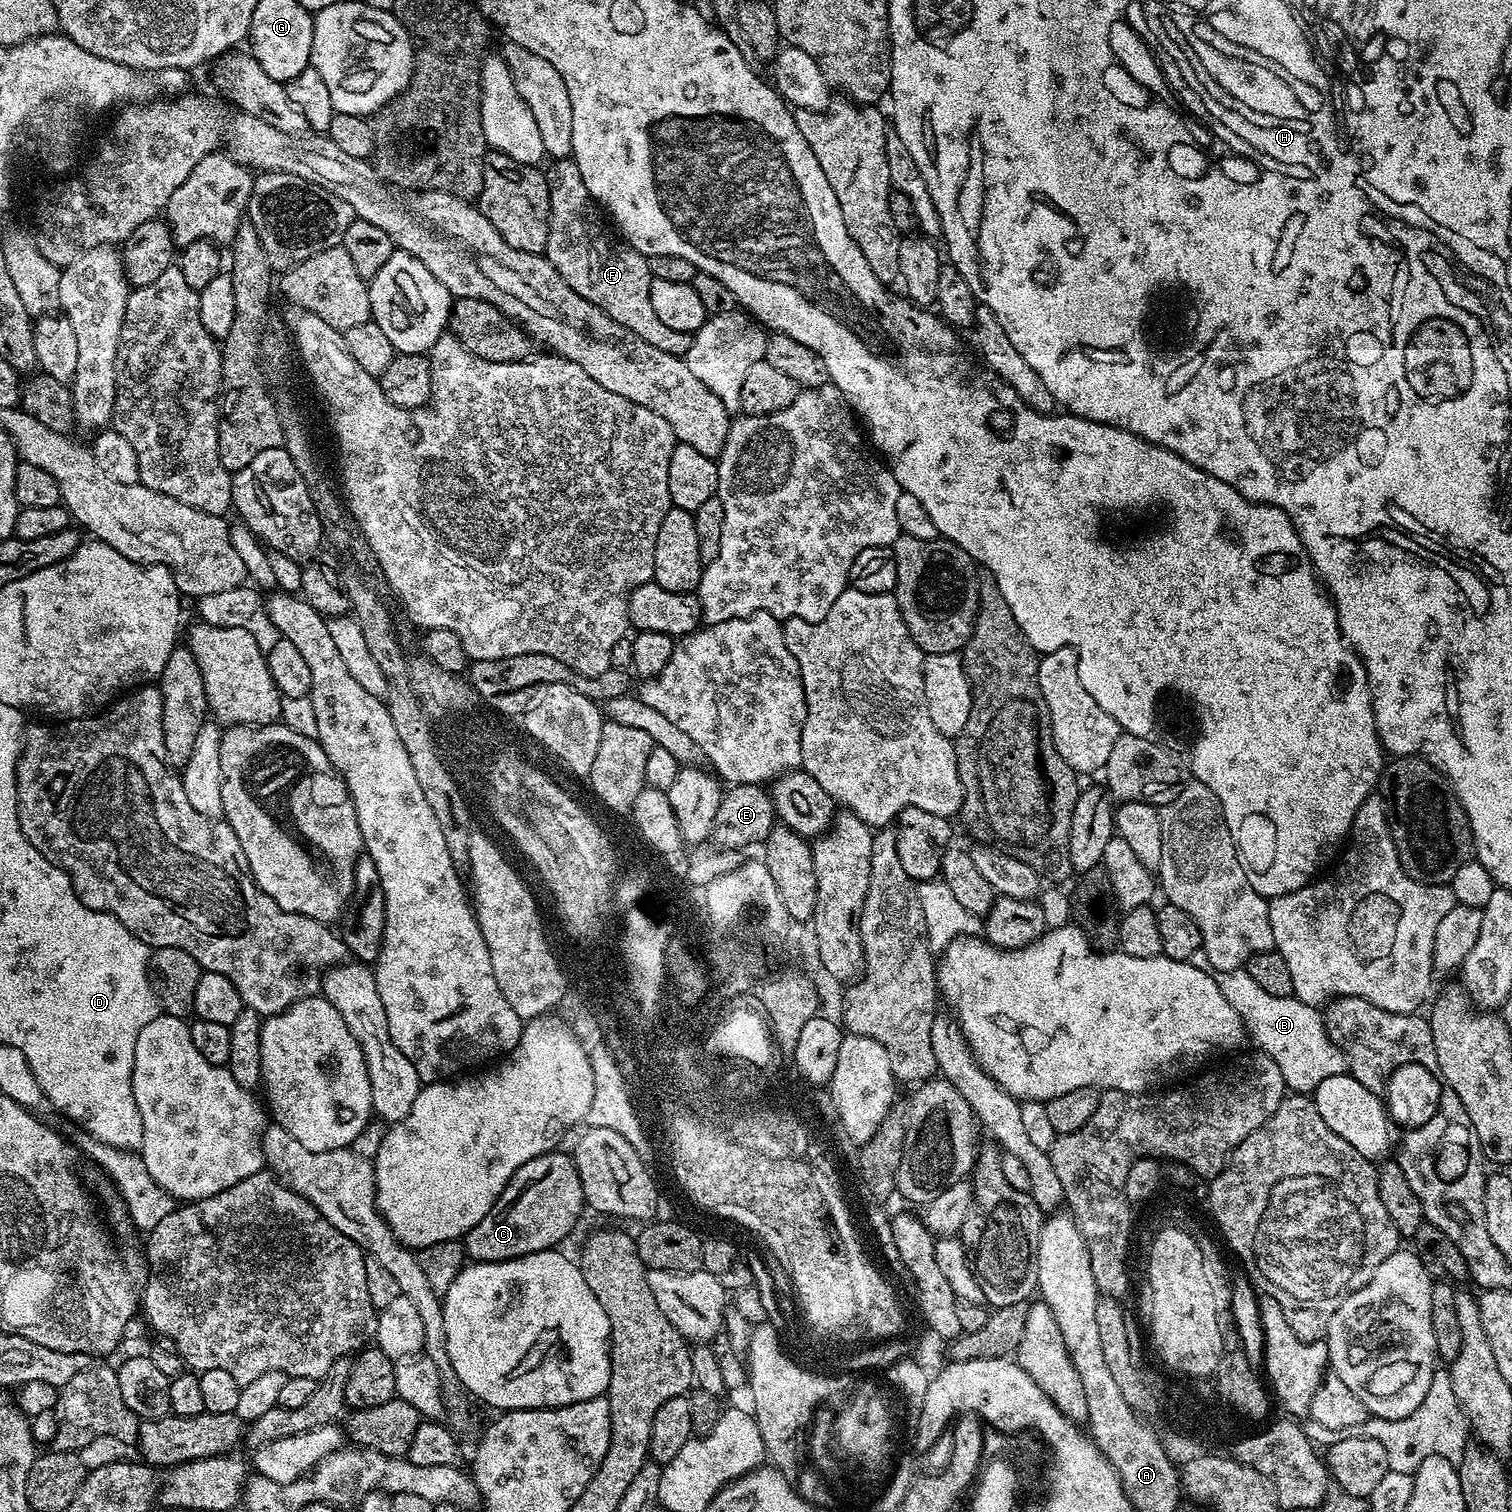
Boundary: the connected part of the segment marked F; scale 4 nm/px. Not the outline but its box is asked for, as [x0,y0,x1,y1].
[546,158,693,356]

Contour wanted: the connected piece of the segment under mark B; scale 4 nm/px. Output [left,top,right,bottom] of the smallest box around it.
[1217,968,1346,1094]

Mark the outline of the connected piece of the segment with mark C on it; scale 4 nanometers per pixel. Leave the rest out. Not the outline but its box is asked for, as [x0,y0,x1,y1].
[462,1151,586,1264]

